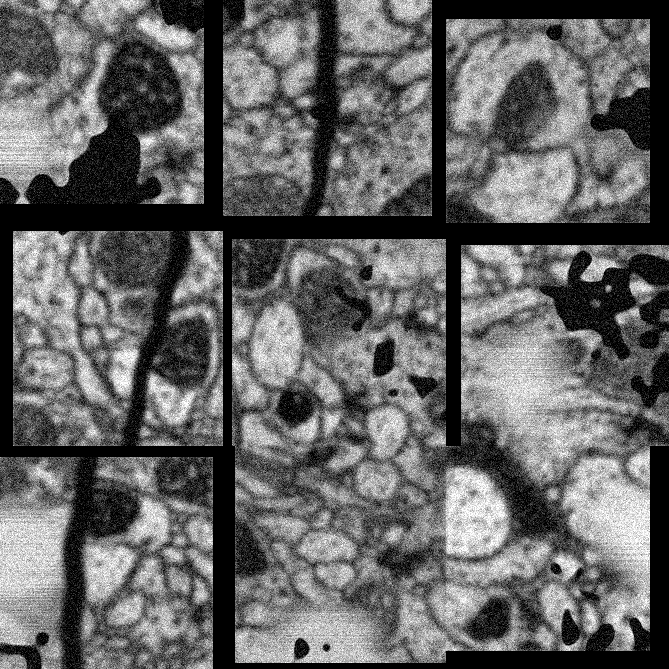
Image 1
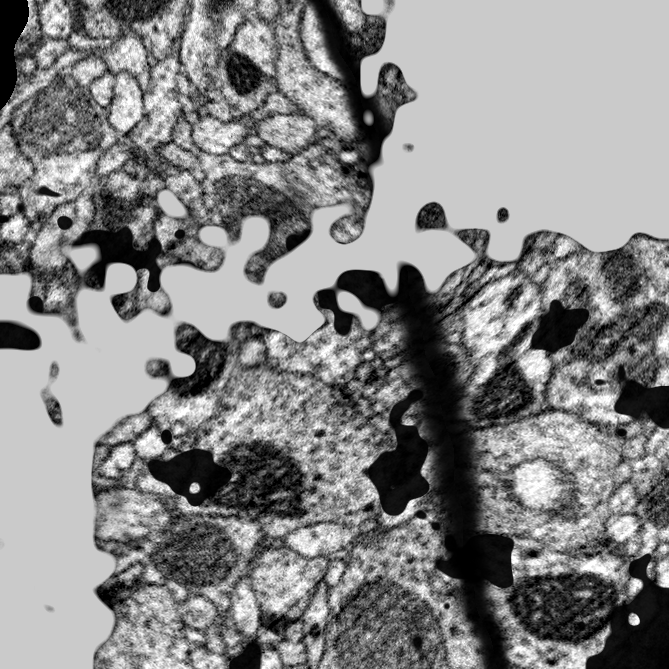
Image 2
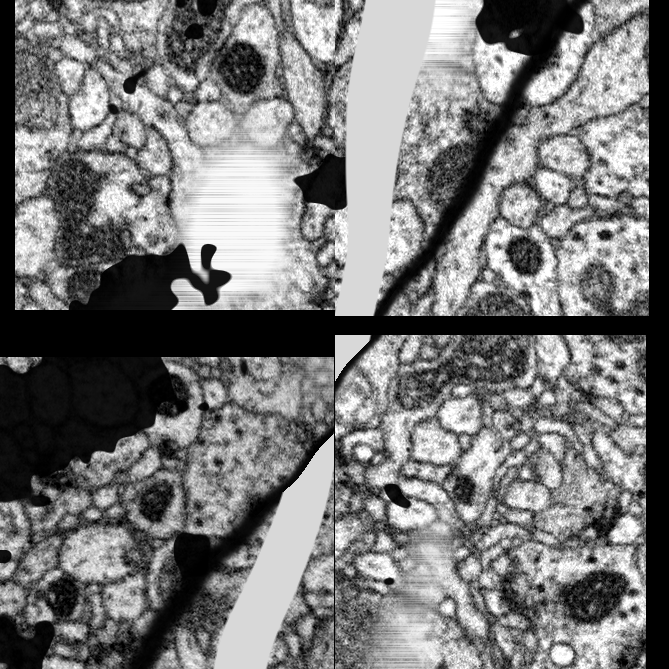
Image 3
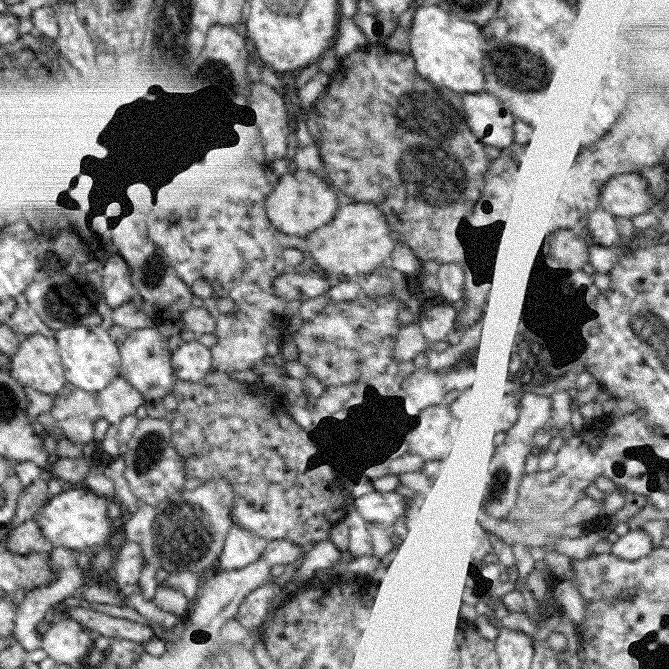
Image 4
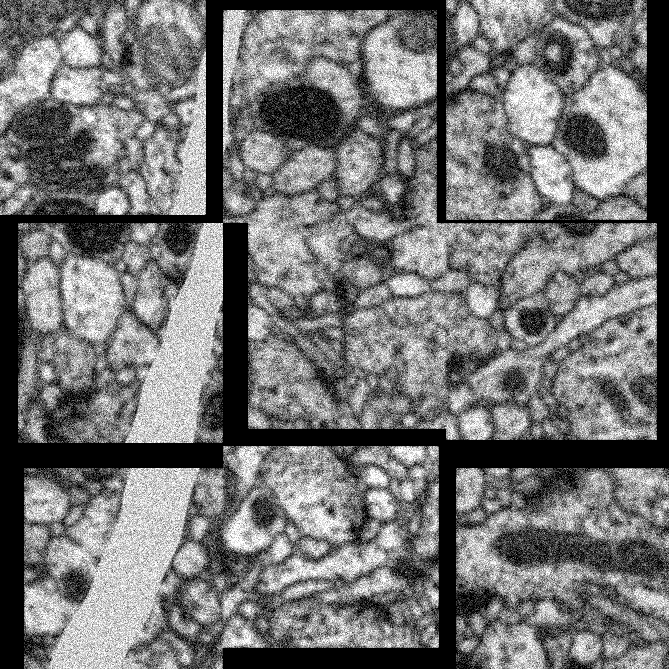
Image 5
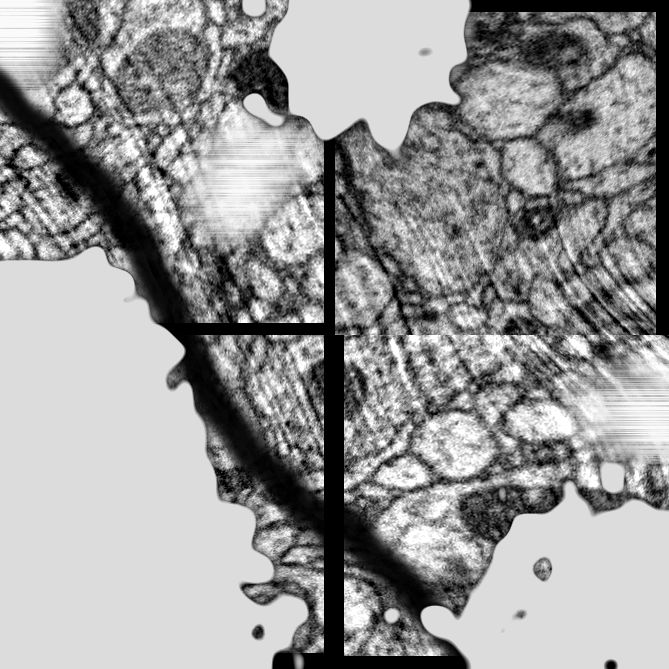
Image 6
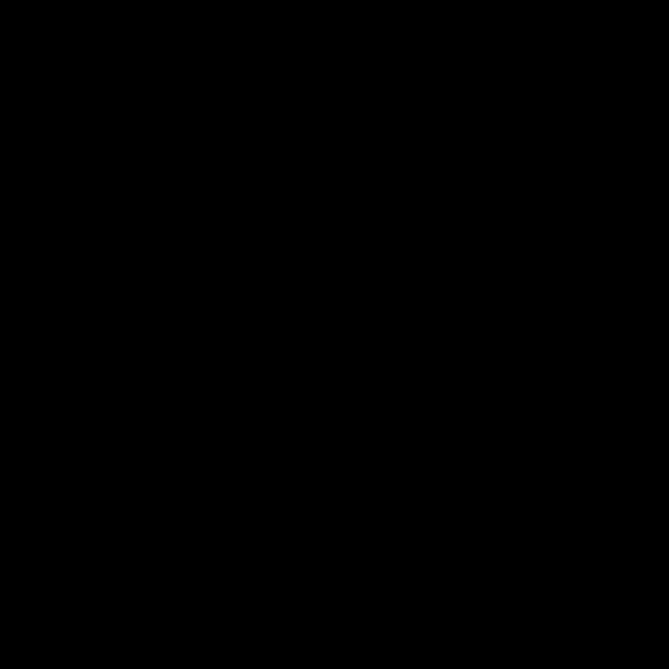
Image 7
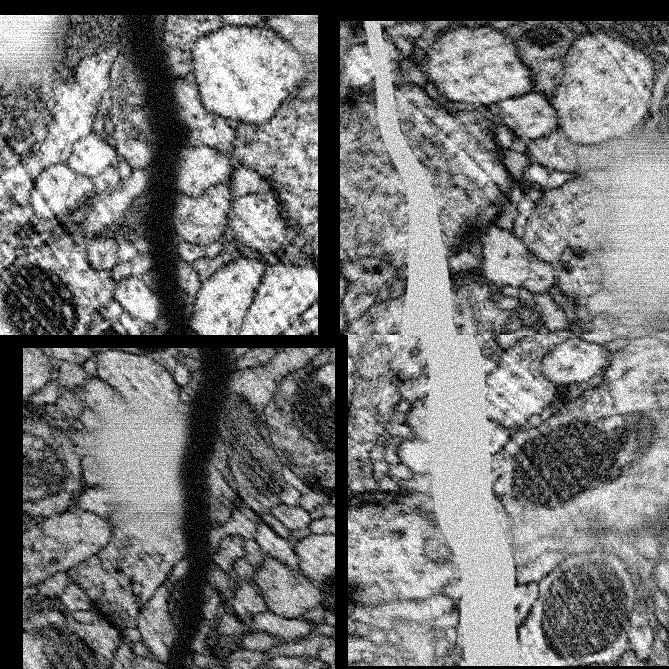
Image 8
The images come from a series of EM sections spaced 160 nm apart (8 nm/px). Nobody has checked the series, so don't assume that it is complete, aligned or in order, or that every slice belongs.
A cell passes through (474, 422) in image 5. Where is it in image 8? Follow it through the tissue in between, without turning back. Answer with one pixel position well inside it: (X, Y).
(575, 362)

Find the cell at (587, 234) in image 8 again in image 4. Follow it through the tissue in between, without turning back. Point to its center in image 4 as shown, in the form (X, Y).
(566, 191)

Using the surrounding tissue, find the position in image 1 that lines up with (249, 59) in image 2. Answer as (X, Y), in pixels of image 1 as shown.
(481, 612)

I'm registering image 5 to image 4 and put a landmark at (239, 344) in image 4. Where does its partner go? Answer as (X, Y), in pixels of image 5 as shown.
(303, 313)

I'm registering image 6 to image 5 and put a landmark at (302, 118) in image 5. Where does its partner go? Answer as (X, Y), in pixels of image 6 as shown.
(265, 81)

